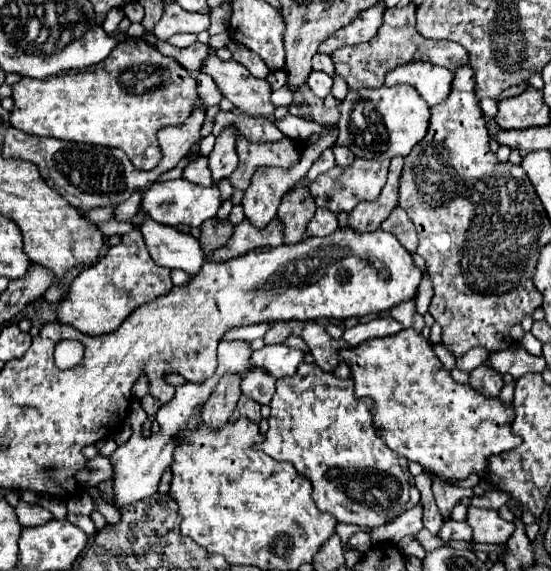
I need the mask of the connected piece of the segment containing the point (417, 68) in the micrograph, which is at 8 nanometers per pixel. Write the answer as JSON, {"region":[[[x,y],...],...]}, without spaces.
{"region":[[[408,62],[386,74],[386,86],[410,84],[428,102],[428,106],[436,106],[450,96],[452,78],[454,74],[448,68],[428,62]]]}

